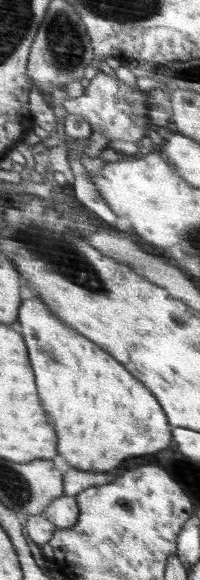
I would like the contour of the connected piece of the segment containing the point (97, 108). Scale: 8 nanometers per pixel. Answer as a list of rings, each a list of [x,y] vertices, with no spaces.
[[[102,71],[90,82],[85,83],[85,91],[81,97],[69,98],[63,103],[69,115],[81,116],[92,127],[92,131],[102,132],[109,140],[123,140],[131,143],[139,143],[145,135],[145,129],[149,125],[147,121],[147,107],[145,107],[145,95],[136,87],[127,86],[115,77],[109,77]]]

